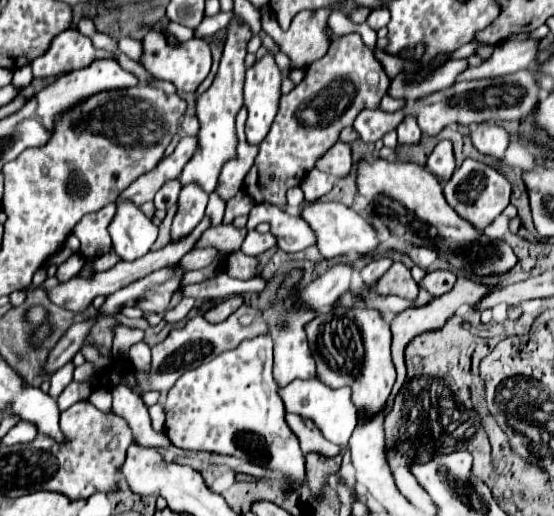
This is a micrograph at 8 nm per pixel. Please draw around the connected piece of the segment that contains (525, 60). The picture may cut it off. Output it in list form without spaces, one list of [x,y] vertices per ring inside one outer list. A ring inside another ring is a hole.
[[[506,40],[498,44],[492,56],[482,66],[470,66],[462,74],[458,74],[456,82],[460,80],[480,80],[480,78],[498,78],[506,74],[514,74],[518,70],[526,70],[536,56],[538,40]]]

